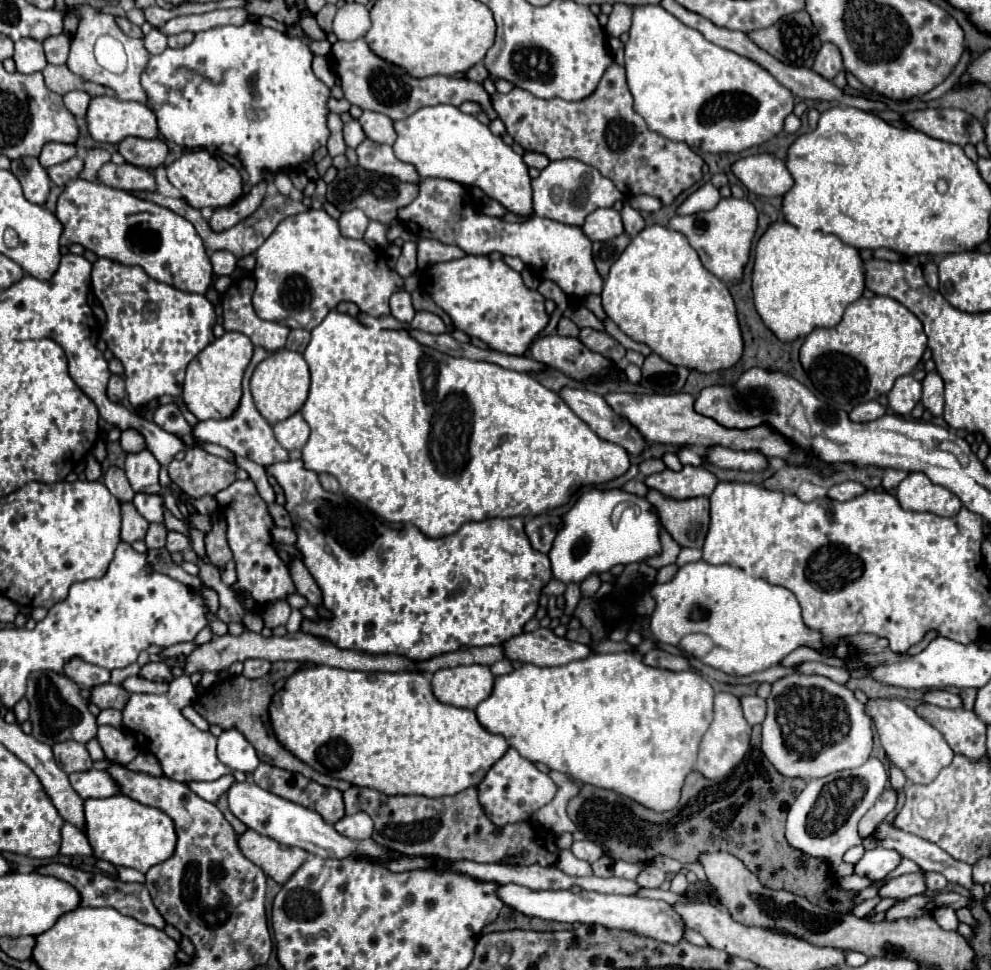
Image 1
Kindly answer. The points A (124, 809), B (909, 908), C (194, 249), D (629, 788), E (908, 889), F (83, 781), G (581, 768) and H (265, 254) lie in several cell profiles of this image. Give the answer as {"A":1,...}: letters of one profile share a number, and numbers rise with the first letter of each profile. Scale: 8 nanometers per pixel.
{"A":1,"B":2,"C":3,"D":4,"E":5,"F":6,"G":4,"H":7}

